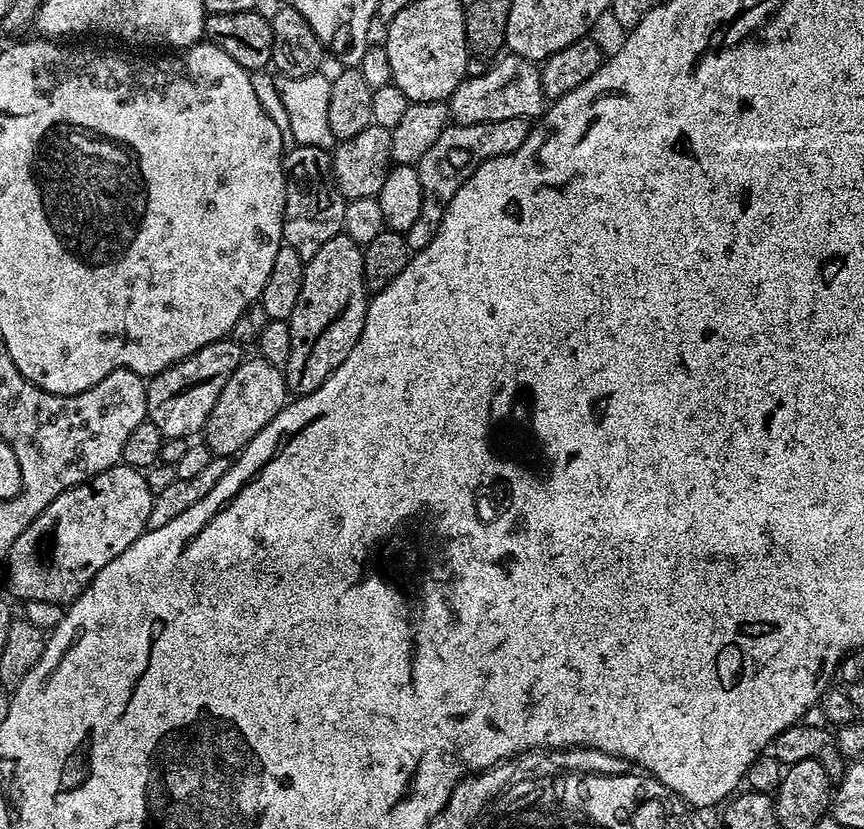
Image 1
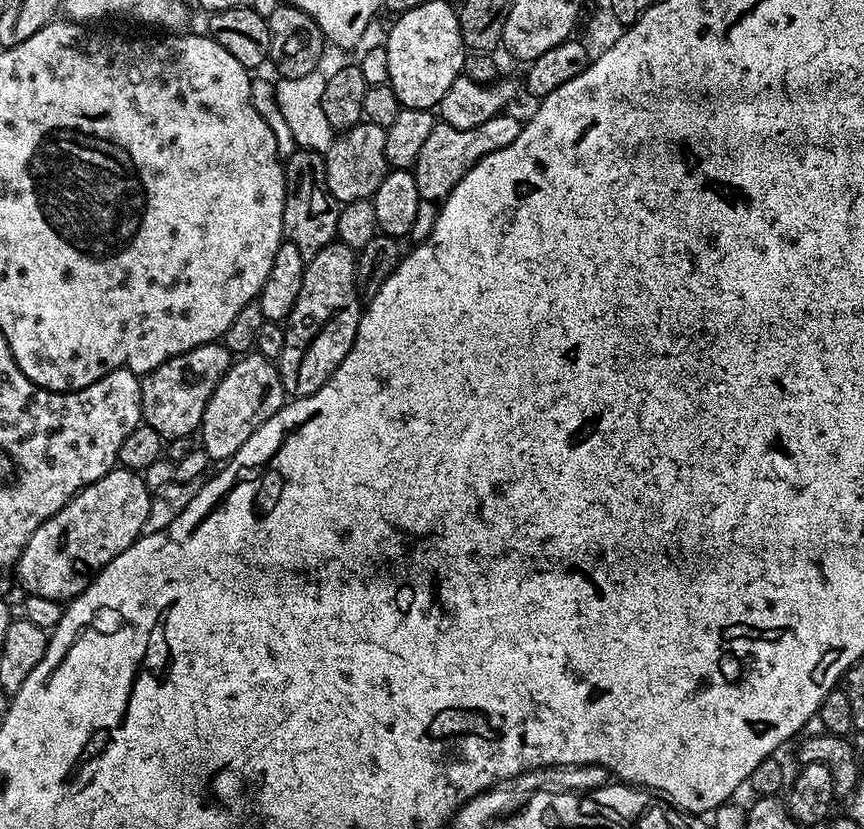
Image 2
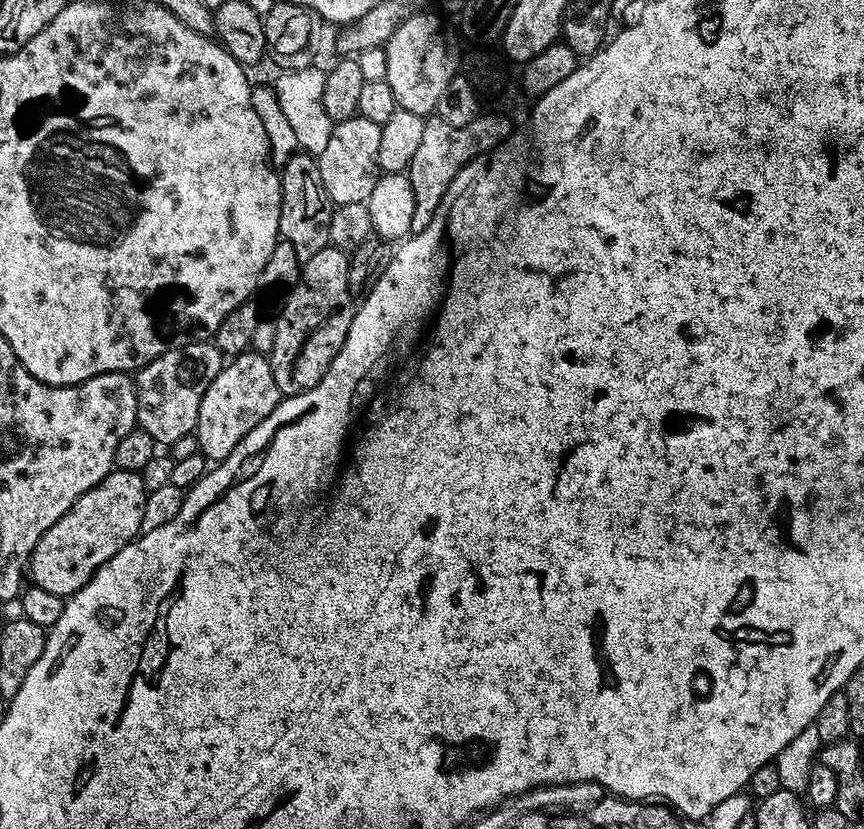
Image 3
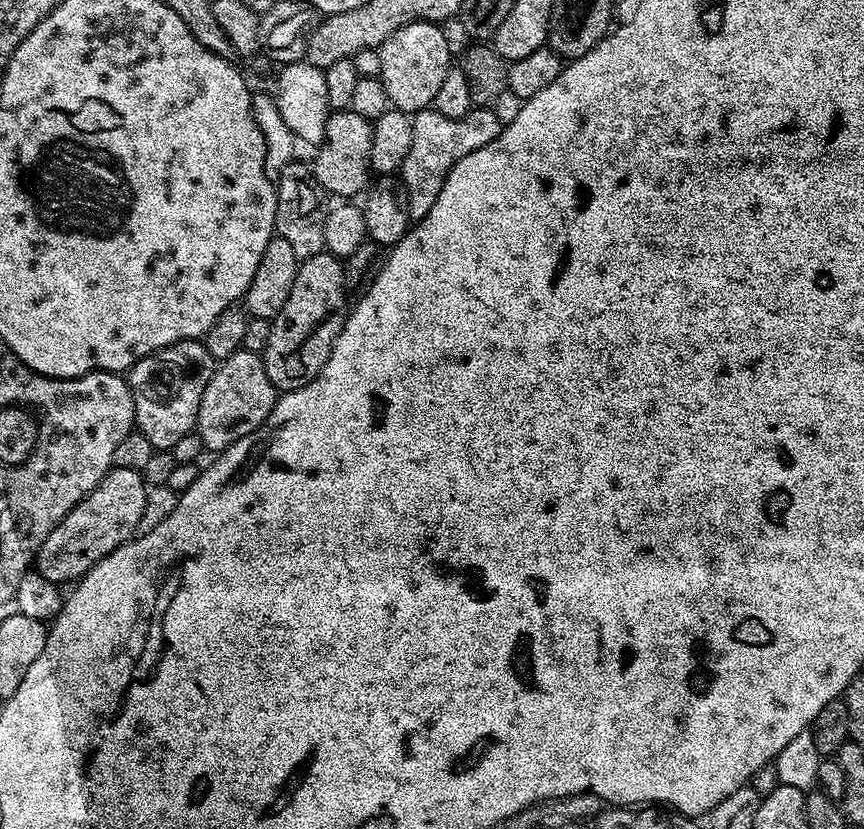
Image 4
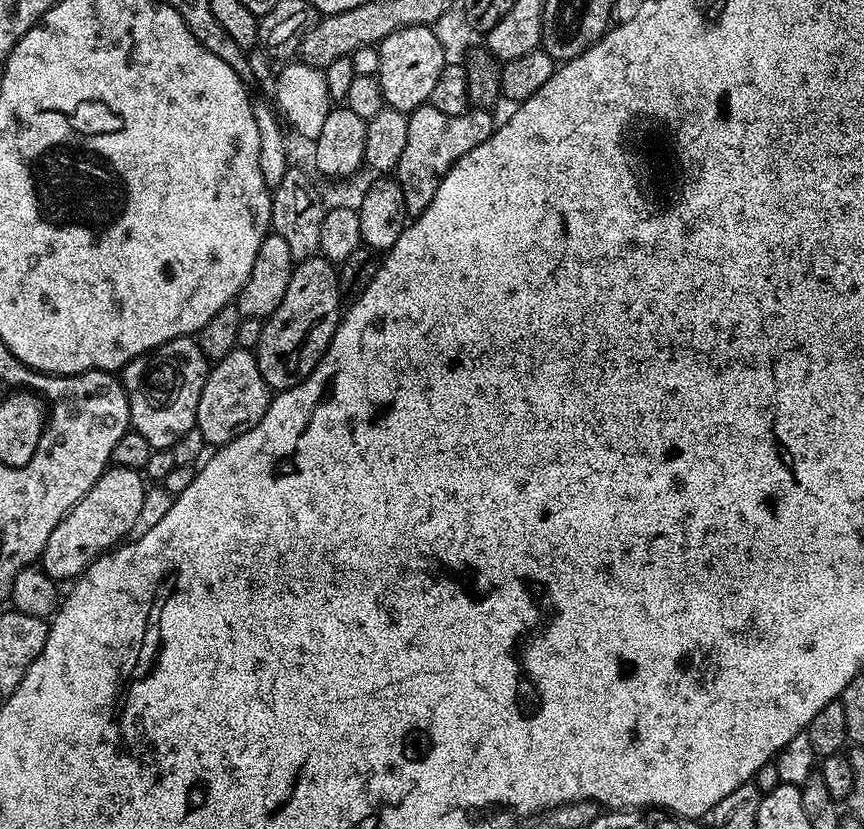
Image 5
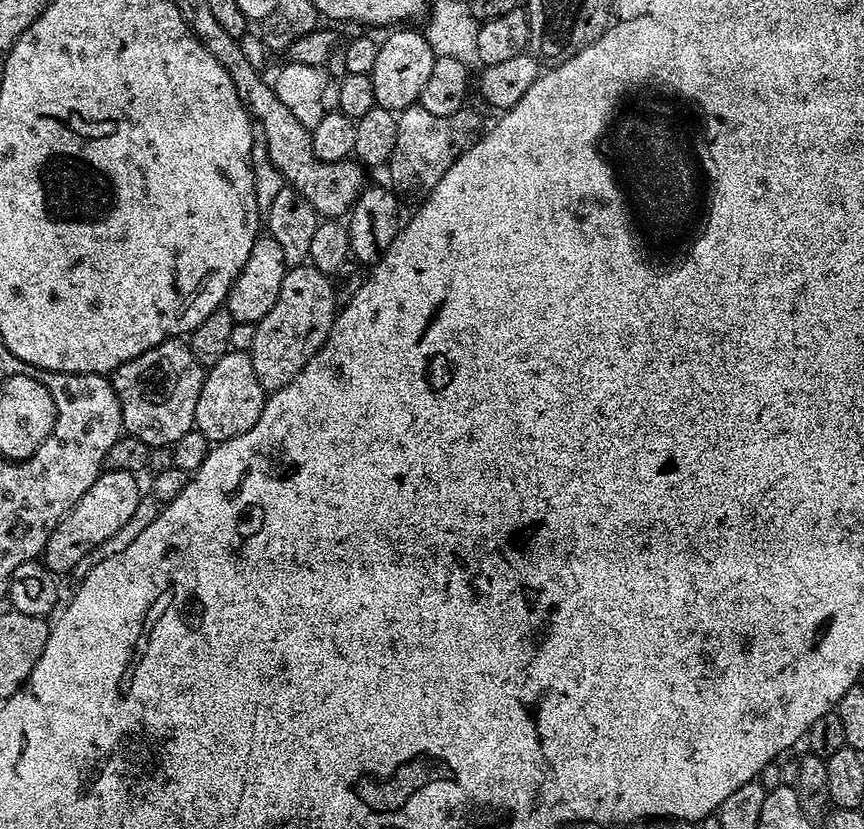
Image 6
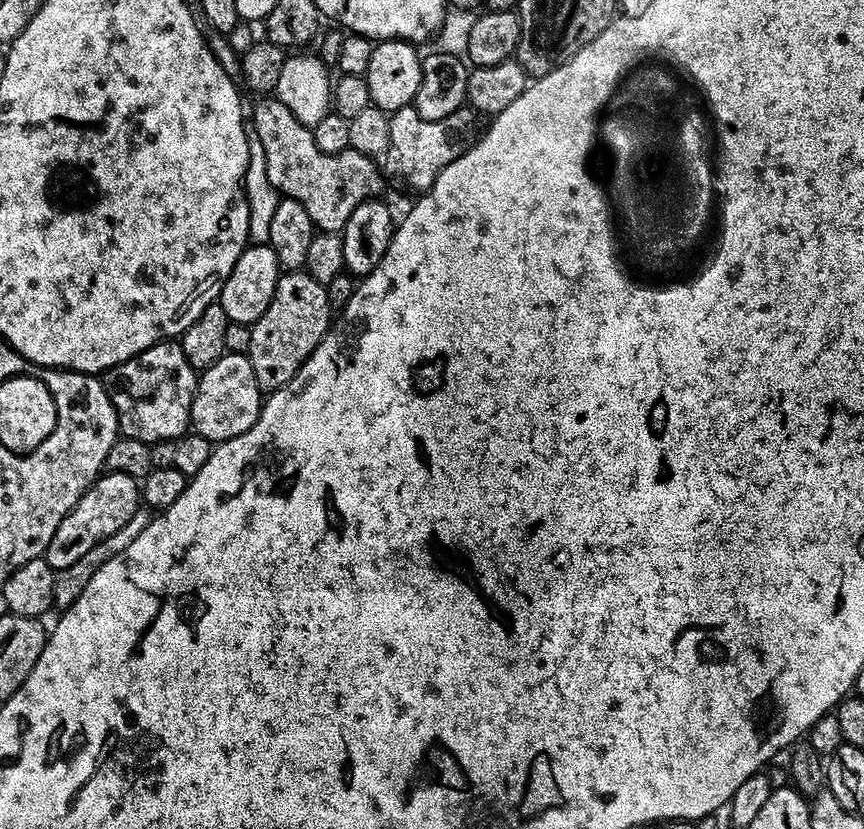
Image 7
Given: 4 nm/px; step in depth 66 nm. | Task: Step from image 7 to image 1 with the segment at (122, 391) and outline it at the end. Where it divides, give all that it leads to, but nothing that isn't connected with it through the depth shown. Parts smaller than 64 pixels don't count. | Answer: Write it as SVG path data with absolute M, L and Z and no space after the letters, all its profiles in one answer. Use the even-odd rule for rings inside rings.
M231 338L215 340L210 346L202 346L194 354L179 360L166 370L156 373L147 381L148 414L147 419L162 430L167 439L192 438L194 434L203 433L206 418L210 418L210 410L214 410L214 402L218 402L218 394L222 394L222 386L230 382L230 374L238 370L242 362L241 345Z

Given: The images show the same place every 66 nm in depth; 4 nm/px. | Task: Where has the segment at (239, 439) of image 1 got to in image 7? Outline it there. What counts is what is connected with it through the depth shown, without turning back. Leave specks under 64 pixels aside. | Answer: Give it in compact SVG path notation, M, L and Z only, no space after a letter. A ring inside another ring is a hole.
M225 351L214 366L199 373L190 428L195 435L212 441L213 445L223 444L230 438L238 438L238 434L246 434L246 430L258 422L261 407L262 393L254 378L250 358L242 352Z

